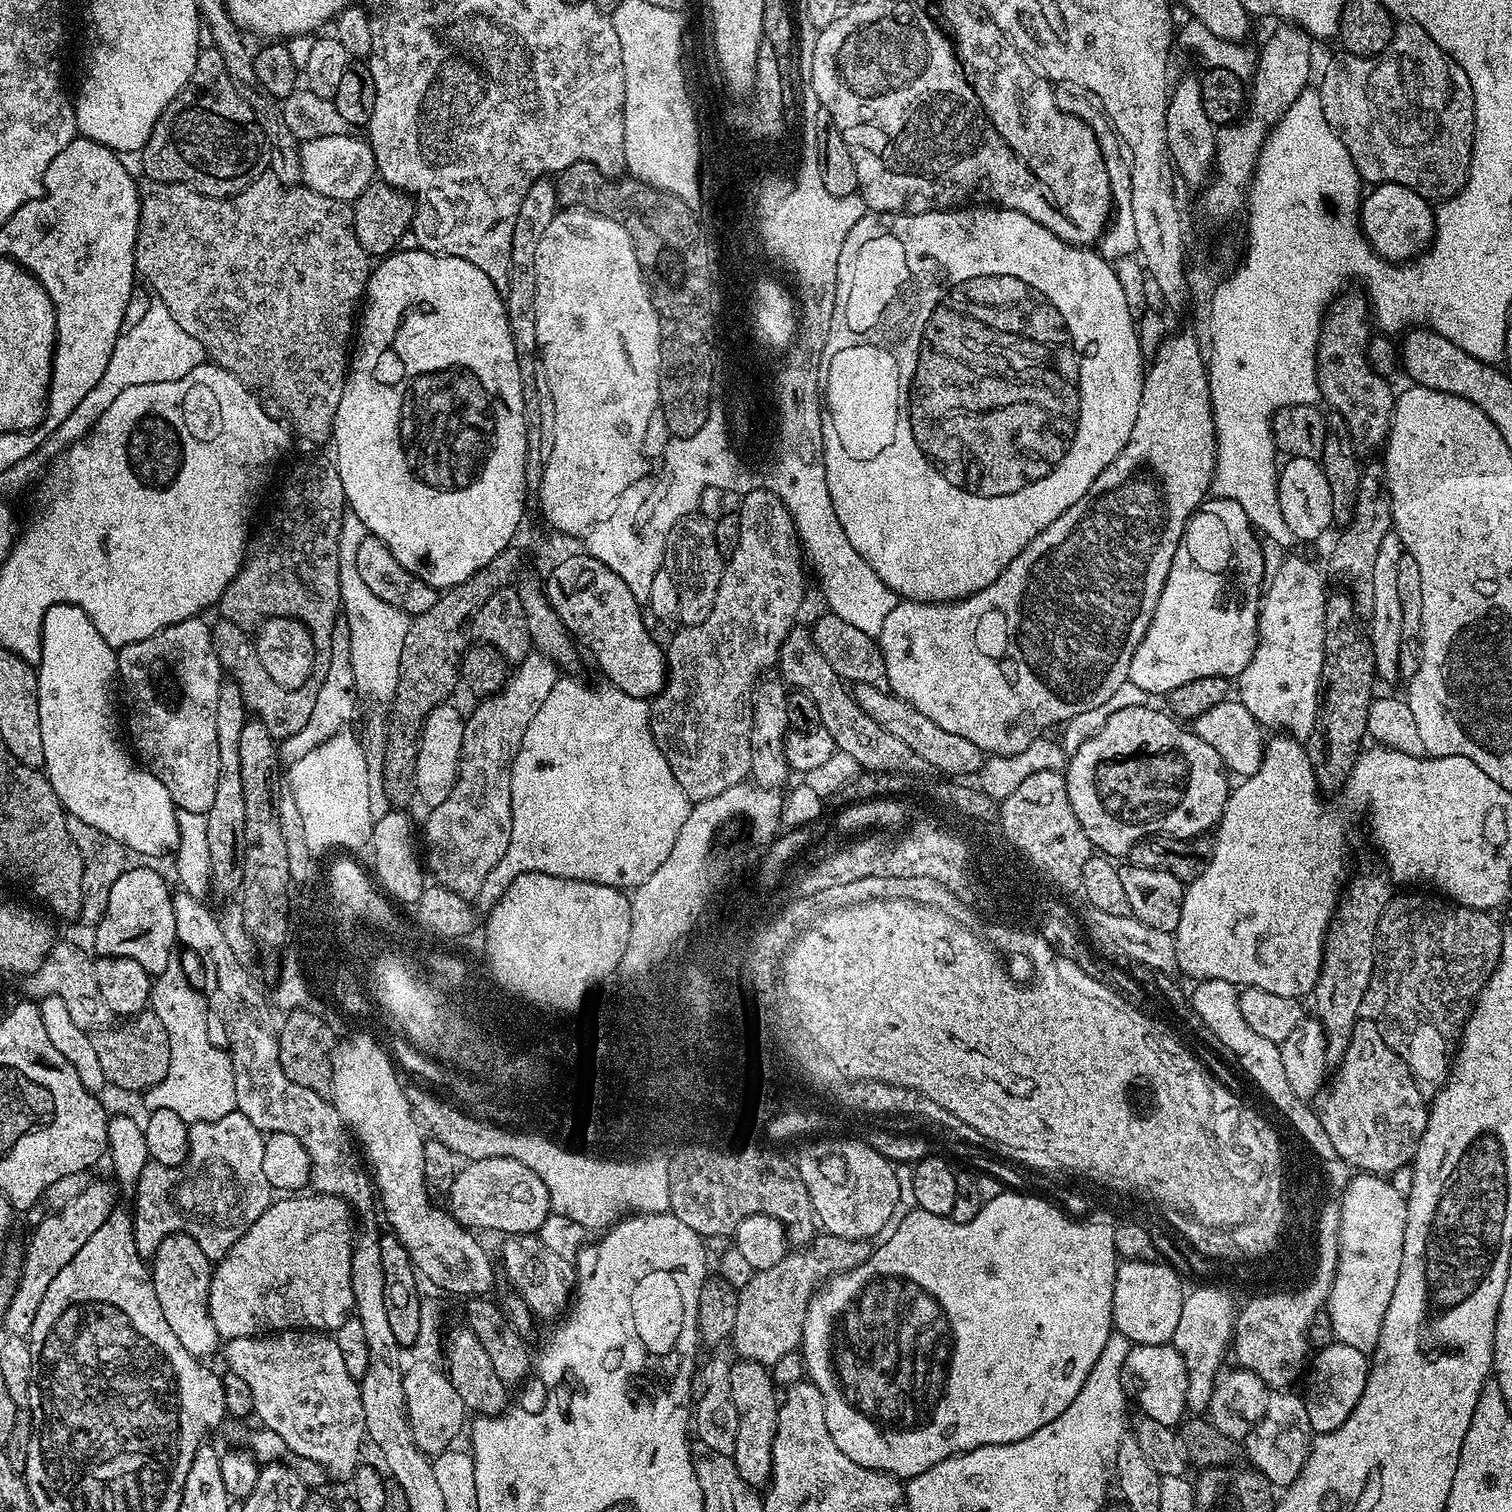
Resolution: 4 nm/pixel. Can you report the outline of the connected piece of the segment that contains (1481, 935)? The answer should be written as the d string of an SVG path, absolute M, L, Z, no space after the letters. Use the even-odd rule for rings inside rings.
M1393 895L1378 922L1376 961L1360 1007L1360 1016L1378 1026L1386 1046L1402 1058L1404 1065L1424 1086L1439 1086L1447 1080L1450 1057L1468 1018L1470 1005L1483 988L1484 981L1496 969L1502 950L1500 924L1491 911L1480 912L1477 908L1453 904L1444 898L1435 899Z

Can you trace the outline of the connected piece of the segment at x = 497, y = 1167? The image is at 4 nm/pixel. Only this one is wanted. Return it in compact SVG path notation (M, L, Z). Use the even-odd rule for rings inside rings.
M501 1156L474 1160L465 1165L456 1173L460 1209L455 1209L454 1215L468 1228L493 1228L503 1234L536 1234L541 1231L540 1227L543 1229L549 1223L548 1216L552 1212L550 1193L546 1182L533 1168L514 1158Z

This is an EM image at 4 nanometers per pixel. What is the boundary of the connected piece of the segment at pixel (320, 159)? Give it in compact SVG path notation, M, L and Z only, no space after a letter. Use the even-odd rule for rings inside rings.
M353 134L303 141L300 145L300 179L303 187L314 190L318 194L326 194L326 198L356 201L362 190L366 190L366 186L370 186L378 176L371 144L361 137L359 140L358 136Z

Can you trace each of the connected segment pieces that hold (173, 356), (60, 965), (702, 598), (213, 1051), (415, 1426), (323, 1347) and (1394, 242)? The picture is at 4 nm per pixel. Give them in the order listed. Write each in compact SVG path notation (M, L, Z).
M158 298L150 302L150 310L134 326L130 326L121 331L119 338L114 342L114 354L110 354L110 363L106 365L106 370L102 373L102 379L94 385L94 390L78 402L74 409L74 414L69 414L50 434L48 440L48 452L60 455L69 444L82 440L86 433L93 428L102 418L102 414L130 386L142 386L143 384L153 384L154 382L174 382L178 378L186 378L190 370L194 370L200 364L205 363L206 353L202 342L198 338L193 338L191 334L186 334L178 322L174 322L174 314L166 310L166 306Z
M57 939L46 954L45 960L30 976L32 988L37 997L57 996L66 1002L66 1010L70 1010L70 1018L74 1026L85 1030L95 1030L109 1023L110 1009L104 1003L98 990L98 978L94 978L94 960L87 956L76 944L68 940Z
M700 514L684 516L670 530L664 547L664 568L670 578L674 578L674 586L678 586L678 620L681 625L706 622L714 606L715 586L720 572L715 545L712 524Z
M173 954L166 962L166 970L155 977L150 997L151 1011L162 1018L168 1031L170 1066L162 1082L151 1089L147 1096L153 1109L196 1104L197 1121L217 1120L236 1111L232 1057L219 1043L216 1045L212 1041L212 1032L208 1029L210 1012L206 1007L205 997L198 988L197 992L184 973L184 964L179 960L179 955Z
M416 1364L404 1372L404 1409L408 1411L408 1425L412 1431L412 1441L429 1458L436 1458L456 1440L460 1431L465 1431L466 1409L458 1390L451 1385L448 1373L432 1364Z
M285 1330L263 1336L247 1336L227 1341L227 1367L250 1386L254 1394L252 1411L265 1429L280 1434L287 1451L293 1457L309 1459L319 1464L329 1477L351 1481L361 1463L360 1447L366 1444L364 1415L359 1383L346 1370L346 1361L338 1351L338 1342L319 1330Z
M1378 184L1360 201L1360 230L1373 252L1384 260L1407 262L1428 251L1436 236L1436 213L1423 196L1406 186Z

